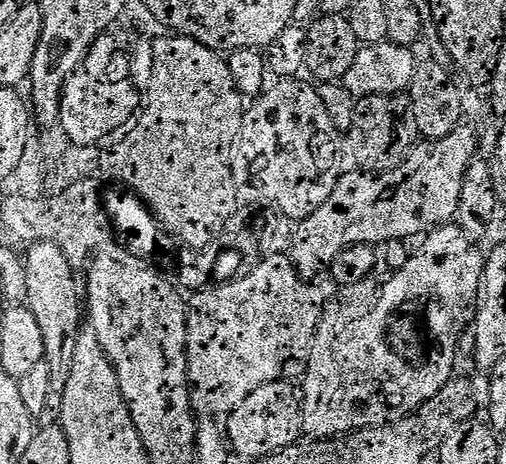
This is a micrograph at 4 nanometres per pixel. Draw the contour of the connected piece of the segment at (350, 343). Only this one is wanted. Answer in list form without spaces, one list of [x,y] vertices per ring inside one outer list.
[[[446,224],[434,230],[420,243],[421,251],[413,254],[405,262],[405,267],[398,274],[393,274],[381,286],[381,291],[372,298],[371,295],[365,294],[369,290],[368,281],[350,286],[342,286],[336,292],[337,299],[333,303],[324,307],[321,315],[321,323],[317,329],[317,337],[313,340],[313,348],[309,351],[309,360],[305,367],[303,383],[305,382],[305,394],[303,390],[303,401],[301,402],[301,429],[306,435],[310,434],[313,440],[336,440],[342,436],[352,435],[359,430],[366,430],[372,426],[391,426],[394,422],[403,420],[408,414],[414,414],[421,405],[431,396],[439,392],[455,376],[453,365],[457,362],[457,345],[461,342],[461,333],[465,329],[470,329],[474,321],[481,297],[481,277],[485,271],[484,253],[477,251],[477,246],[472,237],[461,229],[457,224]]]

